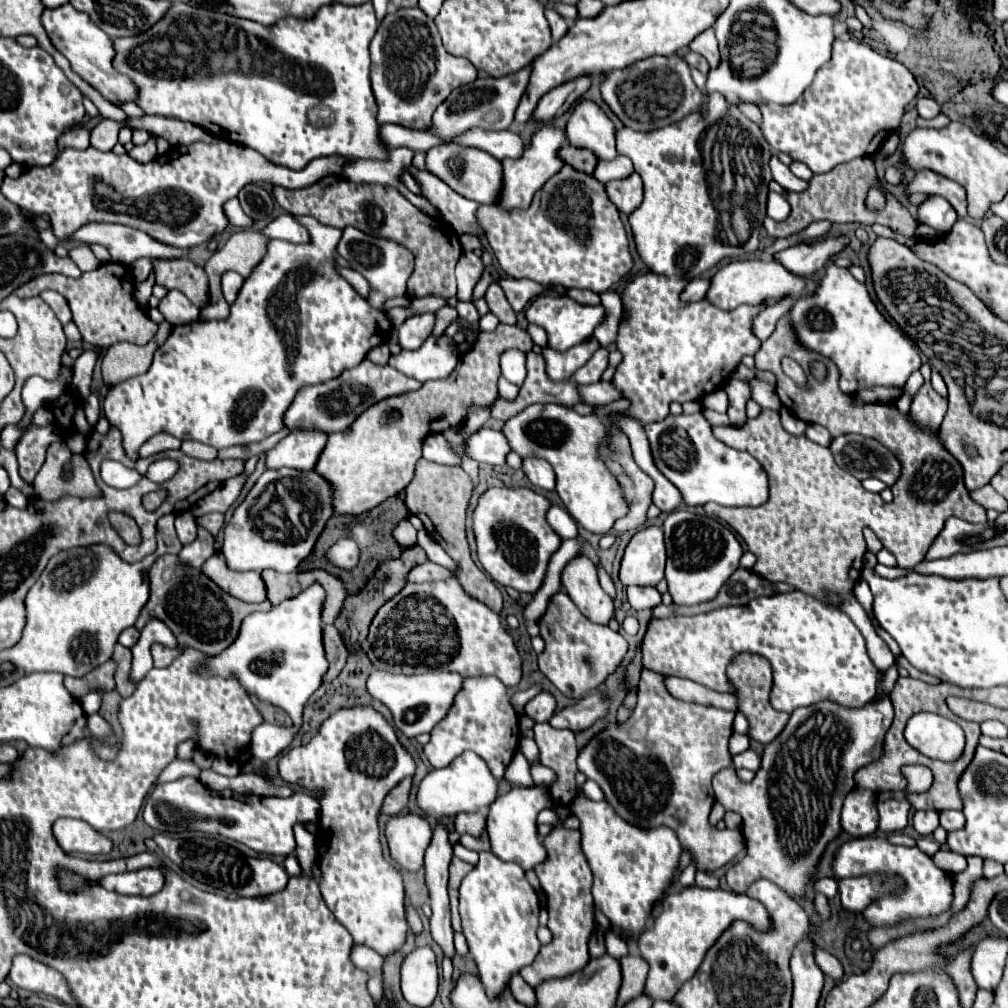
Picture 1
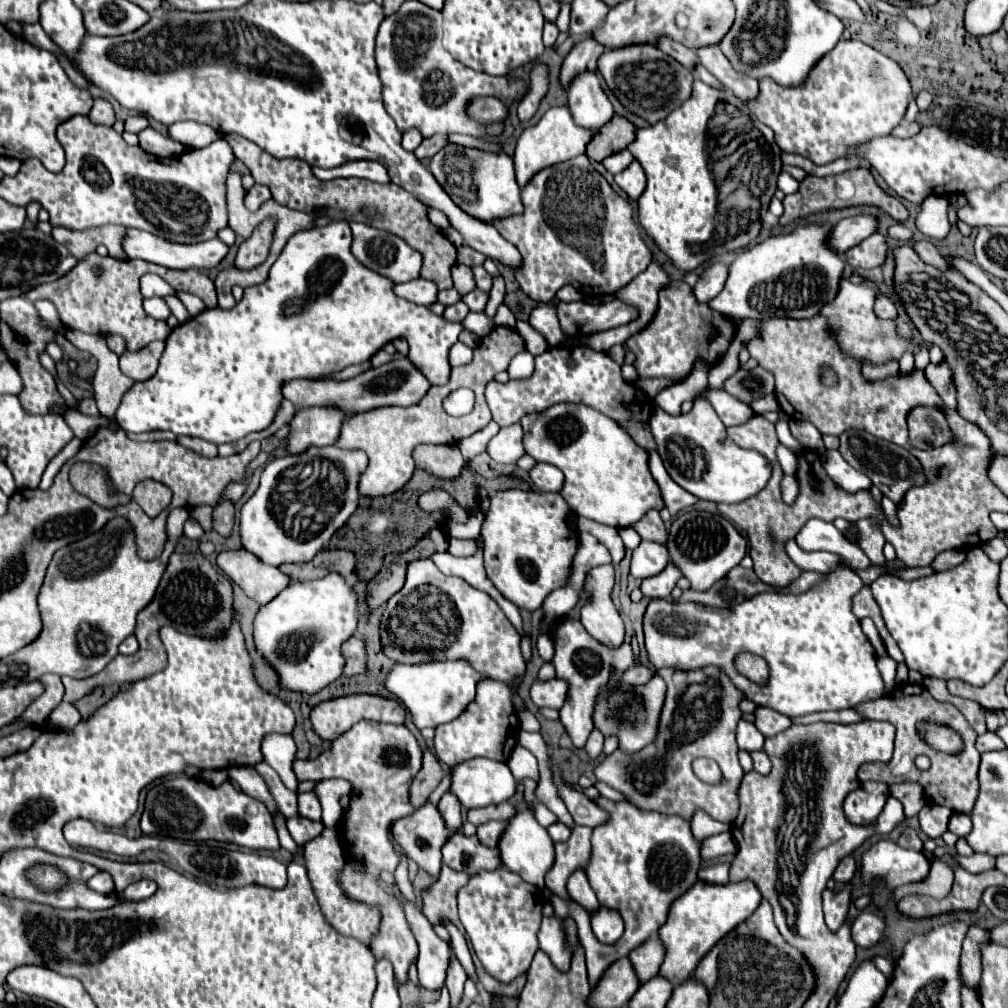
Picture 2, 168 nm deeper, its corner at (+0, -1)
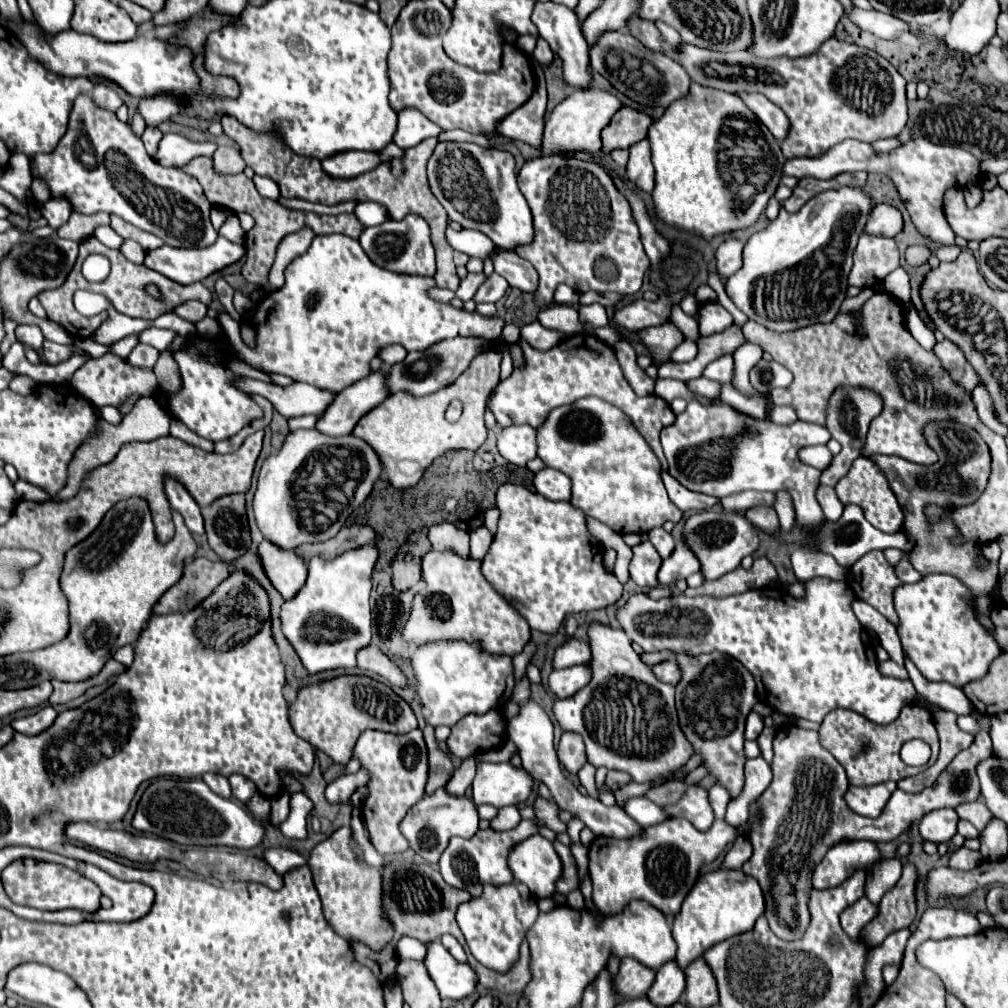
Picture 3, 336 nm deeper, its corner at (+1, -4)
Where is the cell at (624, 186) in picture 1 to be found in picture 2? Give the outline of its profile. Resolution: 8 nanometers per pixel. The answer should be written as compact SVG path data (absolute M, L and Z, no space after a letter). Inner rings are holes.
M634 161L632 165L628 165L622 173L614 175L614 181L618 183L618 187L630 197L630 199L638 199L646 187L646 177L644 171L640 167L638 161Z

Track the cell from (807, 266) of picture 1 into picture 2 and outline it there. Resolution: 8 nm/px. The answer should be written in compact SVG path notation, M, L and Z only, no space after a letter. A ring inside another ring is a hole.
M858 215L858 217L848 217L836 223L830 233L828 233L828 245L836 253L844 255L848 249L864 241L876 231L876 221L868 215Z

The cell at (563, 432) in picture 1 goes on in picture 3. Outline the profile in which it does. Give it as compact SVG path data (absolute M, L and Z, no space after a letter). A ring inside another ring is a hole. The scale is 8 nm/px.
M581 398L575 404L555 408L545 424L537 430L537 456L555 470L567 474L573 482L571 504L581 508L587 516L607 524L619 534L645 534L657 526L663 526L667 520L679 522L683 512L669 500L667 490L661 480L661 464L655 452L649 448L645 438L637 434L635 424L613 404L601 398Z

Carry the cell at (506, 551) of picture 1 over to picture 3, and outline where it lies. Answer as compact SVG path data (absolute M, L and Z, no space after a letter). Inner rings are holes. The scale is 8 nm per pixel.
M503 484L497 490L497 508L501 510L499 530L487 556L483 558L481 570L491 586L507 600L511 600L513 606L527 618L533 630L539 630L543 634L555 634L567 614L607 608L621 598L623 586L615 578L615 574L605 568L605 548L595 536L589 534L585 526L585 512L573 508L571 502L551 502L519 484Z

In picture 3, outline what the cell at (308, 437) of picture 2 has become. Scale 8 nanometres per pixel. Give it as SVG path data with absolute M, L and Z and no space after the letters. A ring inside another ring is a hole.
M379 368L377 372L371 372L357 384L351 384L339 392L317 422L317 430L329 436L345 436L353 432L363 414L379 406L387 396L387 368Z

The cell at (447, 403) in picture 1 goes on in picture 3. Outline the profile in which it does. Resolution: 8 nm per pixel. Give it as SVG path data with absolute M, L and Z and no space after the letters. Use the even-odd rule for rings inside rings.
M491 348L475 356L469 368L453 384L421 398L411 396L409 392L395 392L357 422L353 434L375 448L383 462L383 478L389 480L393 488L403 490L415 486L423 476L425 468L445 452L463 448L477 450L487 440L483 412L487 396L499 382L499 362L501 352ZM453 400L459 400L463 404L463 414L457 422L447 422L445 410Z

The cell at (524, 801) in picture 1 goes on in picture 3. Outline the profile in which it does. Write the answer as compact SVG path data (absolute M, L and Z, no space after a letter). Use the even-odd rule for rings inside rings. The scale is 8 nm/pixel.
M531 836L521 844L517 844L509 854L509 868L515 880L523 882L537 898L551 898L555 894L555 882L561 878L563 872L561 858L557 856L553 844L543 836Z

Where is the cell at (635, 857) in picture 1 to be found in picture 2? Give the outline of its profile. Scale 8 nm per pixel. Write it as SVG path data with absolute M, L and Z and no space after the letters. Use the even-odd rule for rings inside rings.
M596 797L592 801L602 805L602 809L610 809L610 821L606 821L606 825L594 827L592 859L586 875L600 905L618 911L624 919L626 931L614 945L604 945L594 937L590 915L578 903L570 905L570 901L566 903L558 895L548 895L546 901L554 907L556 917L574 917L580 943L586 951L588 979L590 985L596 985L600 975L616 959L626 957L632 949L658 933L666 921L670 903L696 883L696 873L700 867L700 843L692 837L690 823L682 817L640 811L630 803L618 803L604 797Z

